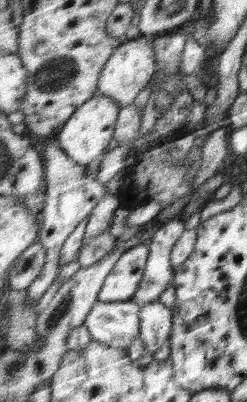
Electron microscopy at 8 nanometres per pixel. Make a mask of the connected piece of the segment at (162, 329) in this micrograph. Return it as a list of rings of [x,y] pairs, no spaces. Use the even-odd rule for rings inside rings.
[[[161,301],[142,307],[142,335],[149,351],[159,351],[167,341],[172,339],[174,313]]]

